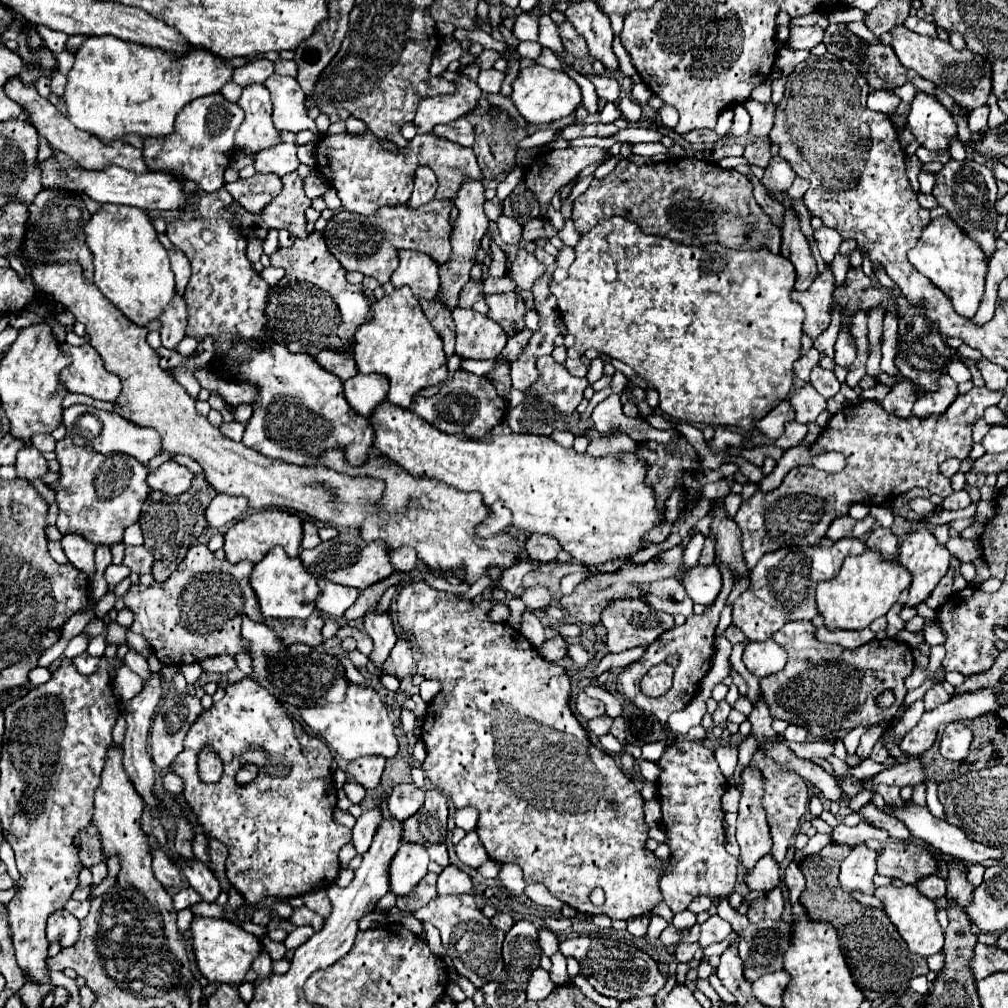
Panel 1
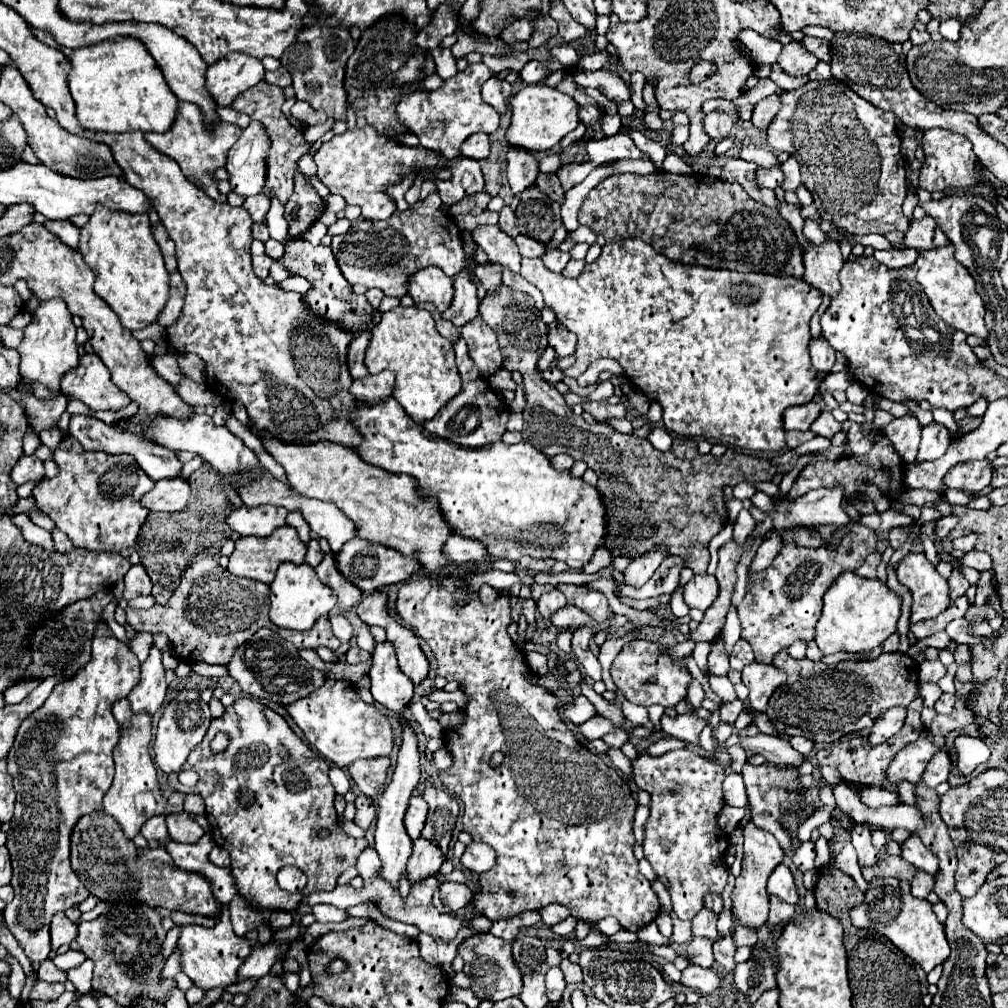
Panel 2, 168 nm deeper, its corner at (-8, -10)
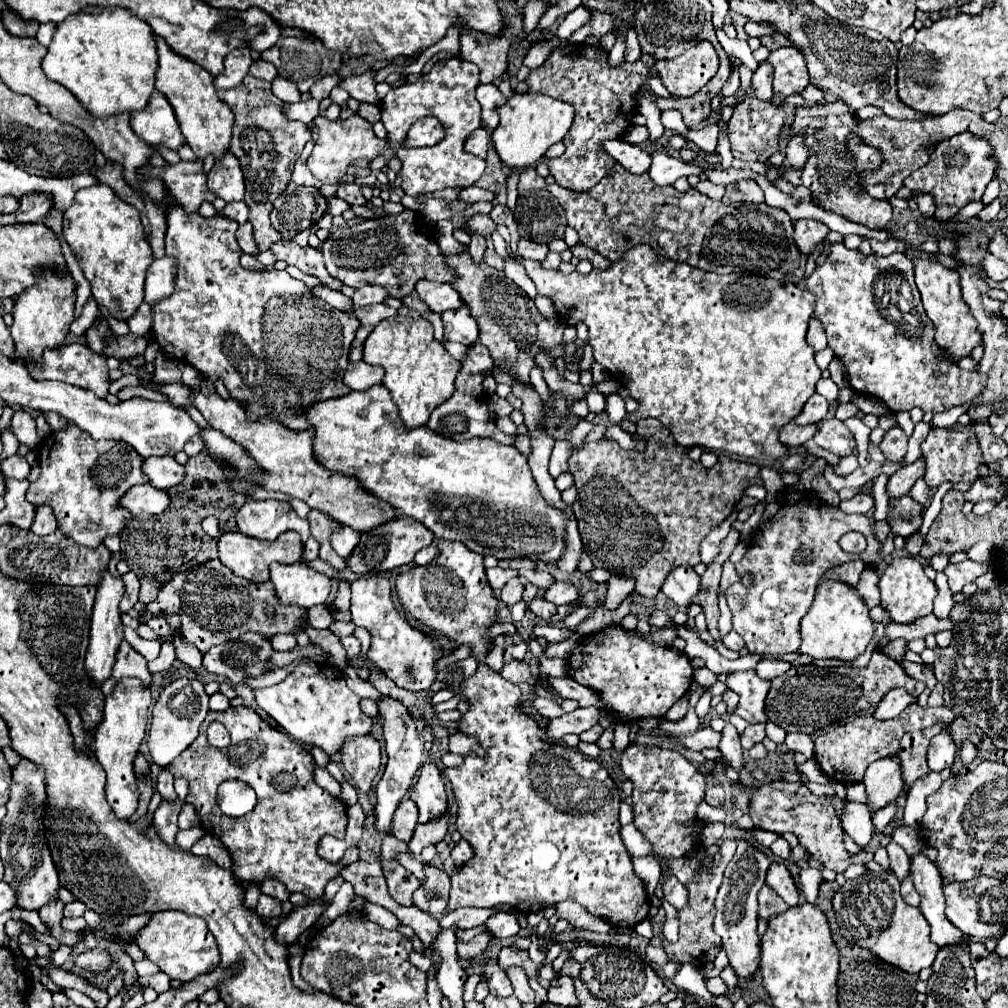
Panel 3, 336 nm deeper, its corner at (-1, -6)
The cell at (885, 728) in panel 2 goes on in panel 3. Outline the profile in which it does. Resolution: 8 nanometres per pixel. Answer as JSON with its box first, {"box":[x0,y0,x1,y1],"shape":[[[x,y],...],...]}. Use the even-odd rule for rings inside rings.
{"box":[873,689,915,721],"shape":[[[891,689],[887,693],[887,697],[879,703],[879,707],[875,709],[873,717],[879,721],[887,721],[887,719],[895,719],[907,705],[911,705],[915,699],[905,691],[905,689]]]}

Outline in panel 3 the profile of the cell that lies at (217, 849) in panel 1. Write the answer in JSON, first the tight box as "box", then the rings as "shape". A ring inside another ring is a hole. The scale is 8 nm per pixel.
{"box":[137,911,219,983],"shape":[[[163,911],[155,913],[145,929],[137,933],[137,945],[143,949],[145,957],[151,959],[167,973],[171,979],[189,983],[191,979],[209,973],[219,965],[219,949],[201,917],[191,917],[181,911]]]}

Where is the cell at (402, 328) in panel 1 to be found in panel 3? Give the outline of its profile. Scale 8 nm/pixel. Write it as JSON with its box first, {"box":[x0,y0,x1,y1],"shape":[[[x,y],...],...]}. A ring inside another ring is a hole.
{"box":[363,317,461,429],"shape":[[[423,317],[381,321],[365,341],[363,361],[381,365],[385,369],[383,385],[391,391],[391,397],[399,407],[399,417],[407,429],[425,425],[431,411],[453,395],[453,381],[461,367],[461,363],[455,361],[445,347],[433,339],[433,325]]]}

